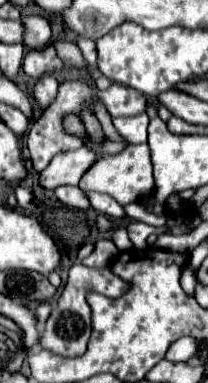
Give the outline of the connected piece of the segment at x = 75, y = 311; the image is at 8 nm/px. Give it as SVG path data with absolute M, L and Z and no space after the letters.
M74 263L70 267L68 273L68 281L44 325L44 331L40 335L40 345L48 351L54 351L62 357L78 357L86 351L86 343L90 339L90 307L86 305L84 295L94 289L94 291L106 291L106 295L112 297L122 297L126 293L126 289L130 289L130 283L126 283L124 279L116 277L114 273L110 273L110 267L102 267L102 269L88 269L82 263Z

